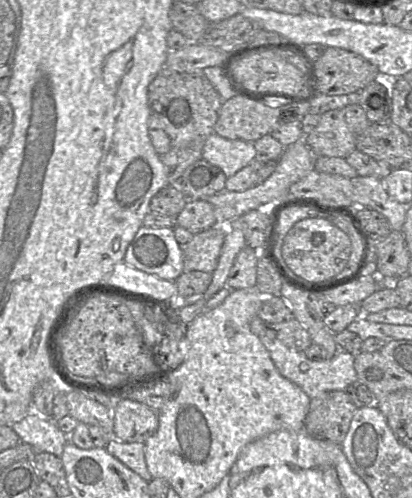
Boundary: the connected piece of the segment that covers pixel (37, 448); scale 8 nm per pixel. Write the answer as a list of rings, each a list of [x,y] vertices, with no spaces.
[[[31,411],[23,420],[12,425],[22,443],[30,445],[35,452],[47,452],[62,457],[65,445],[70,441],[51,419]]]

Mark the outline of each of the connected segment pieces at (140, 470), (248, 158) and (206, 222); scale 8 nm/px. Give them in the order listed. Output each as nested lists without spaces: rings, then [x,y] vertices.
[[[111,438],[105,449],[147,482],[153,479],[147,468],[144,443],[121,442]]]
[[[213,133],[204,142],[201,158],[219,168],[228,178],[255,160],[254,142],[225,139]]]
[[[187,199],[185,207],[176,216],[176,224],[193,235],[218,225],[215,210],[207,199]]]

